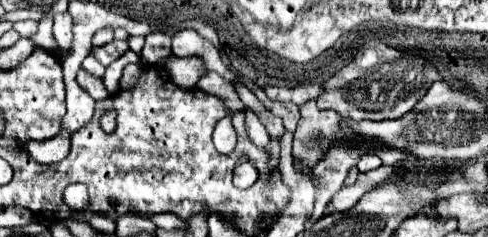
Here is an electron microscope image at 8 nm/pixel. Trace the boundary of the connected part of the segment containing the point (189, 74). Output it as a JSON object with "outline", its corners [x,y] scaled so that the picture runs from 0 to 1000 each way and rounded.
{"outline":[[[404,236],[355,241],[340,287],[350,338],[375,380],[400,371],[412,321],[426,300],[416,253]]]}

